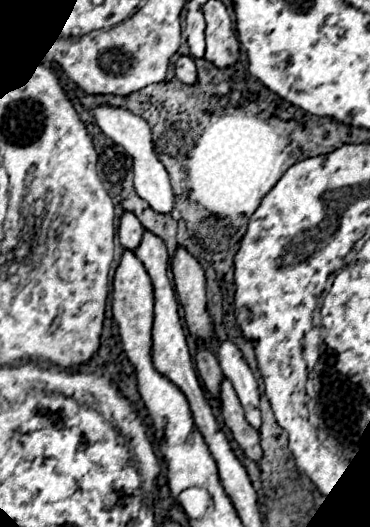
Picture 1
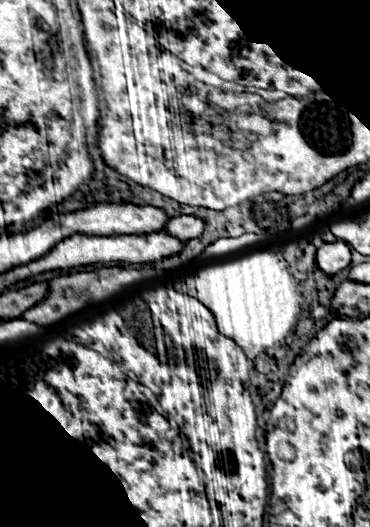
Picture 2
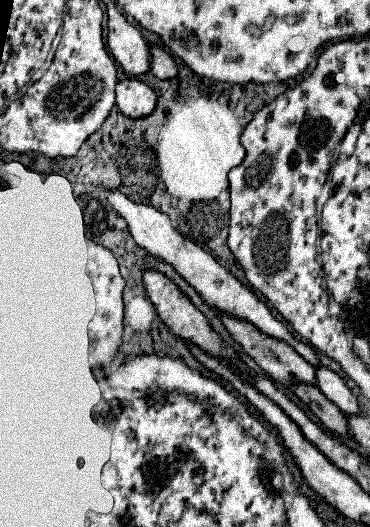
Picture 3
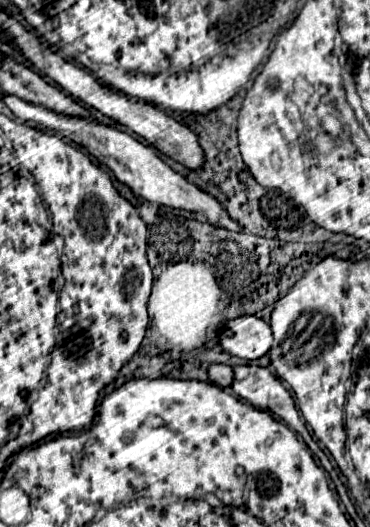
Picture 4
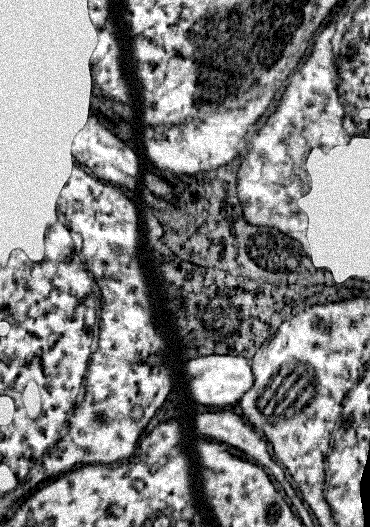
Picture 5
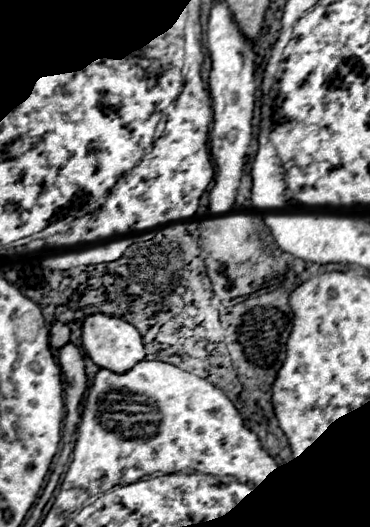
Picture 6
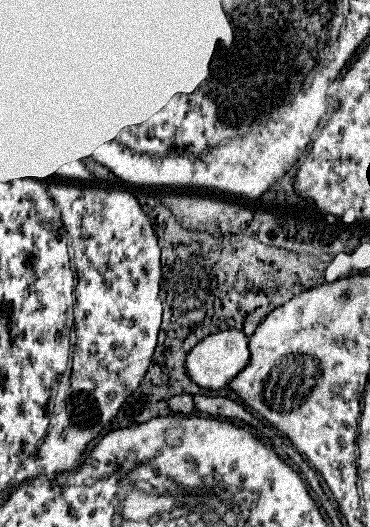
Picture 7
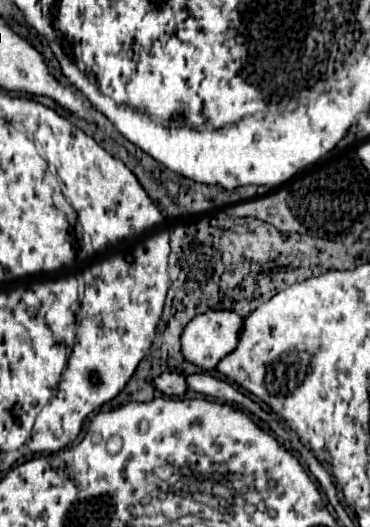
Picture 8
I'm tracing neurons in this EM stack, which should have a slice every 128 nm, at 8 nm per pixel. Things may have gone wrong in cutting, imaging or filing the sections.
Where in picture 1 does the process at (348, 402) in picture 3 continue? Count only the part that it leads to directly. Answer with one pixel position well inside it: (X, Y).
(234, 367)

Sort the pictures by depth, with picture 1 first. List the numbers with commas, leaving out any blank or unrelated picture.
1, 2, 3, 4, 5, 6, 7, 8

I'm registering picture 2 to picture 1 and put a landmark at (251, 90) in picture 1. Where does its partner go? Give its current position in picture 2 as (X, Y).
(320, 318)

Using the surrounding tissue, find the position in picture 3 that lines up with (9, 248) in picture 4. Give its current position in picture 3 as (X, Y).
(361, 240)

